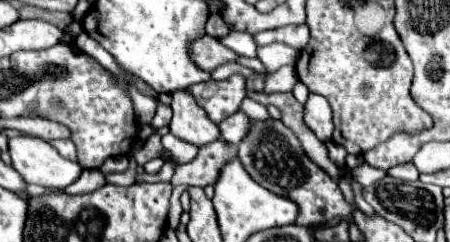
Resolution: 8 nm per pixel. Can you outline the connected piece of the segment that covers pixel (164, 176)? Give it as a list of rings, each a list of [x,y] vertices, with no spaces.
[[[166,150],[162,158],[165,164],[157,174],[137,174],[136,180],[148,183],[169,182],[174,174],[175,166],[169,160],[169,153]]]

